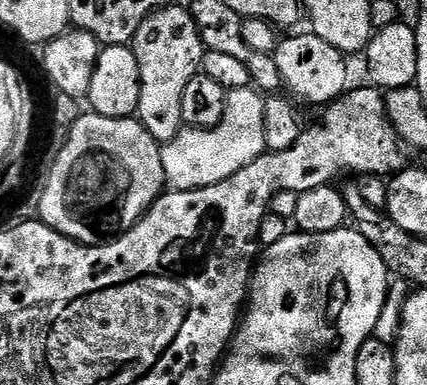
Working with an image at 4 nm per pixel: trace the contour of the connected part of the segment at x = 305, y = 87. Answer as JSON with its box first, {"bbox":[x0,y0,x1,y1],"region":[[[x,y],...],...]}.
{"bbox":[275,31,348,107],"region":[[[310,31],[299,33],[296,37],[284,36],[279,46],[275,48],[277,71],[283,76],[282,88],[292,93],[290,96],[296,102],[304,101],[307,105],[326,107],[337,97],[348,92],[347,61],[348,58],[333,43],[325,43],[317,34]]]}

